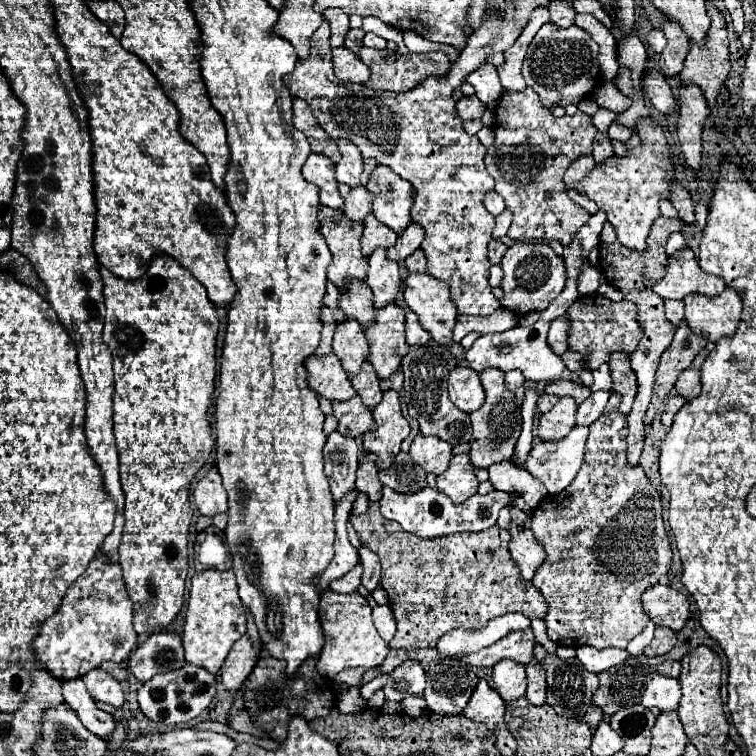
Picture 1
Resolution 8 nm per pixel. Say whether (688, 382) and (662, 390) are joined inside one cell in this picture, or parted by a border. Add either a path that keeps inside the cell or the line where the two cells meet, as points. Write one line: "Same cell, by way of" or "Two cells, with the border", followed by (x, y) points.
Two cells, with the border (675, 388), (679, 375), (687, 367), (690, 367), (693, 359), (703, 349), (709, 347)

